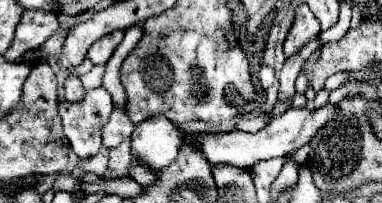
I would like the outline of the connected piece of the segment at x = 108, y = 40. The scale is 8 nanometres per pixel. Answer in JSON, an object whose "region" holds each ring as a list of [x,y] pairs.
{"region":[[[118,30],[118,32],[98,38],[88,50],[88,58],[92,60],[92,64],[106,64],[110,60],[112,52],[116,50],[116,46],[122,42],[122,36],[124,36],[124,32]]]}

